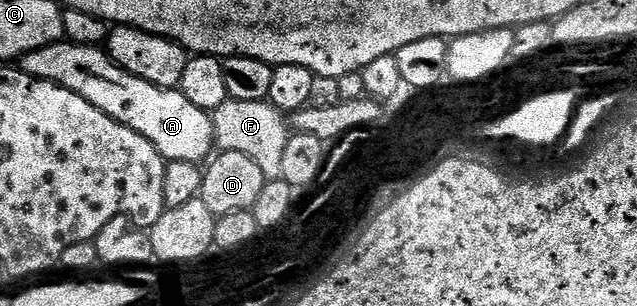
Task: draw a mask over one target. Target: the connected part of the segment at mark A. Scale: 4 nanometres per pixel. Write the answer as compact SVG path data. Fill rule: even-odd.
M60 40L26 54L21 60L21 68L34 78L56 82L58 86L64 86L69 92L89 100L93 108L105 112L113 120L125 124L125 128L131 128L149 140L149 144L153 144L153 148L167 162L203 164L208 161L215 146L208 111L197 108L197 104L189 104L189 100L185 100L177 88L166 90L125 72L109 57L106 49L78 46L76 42Z

